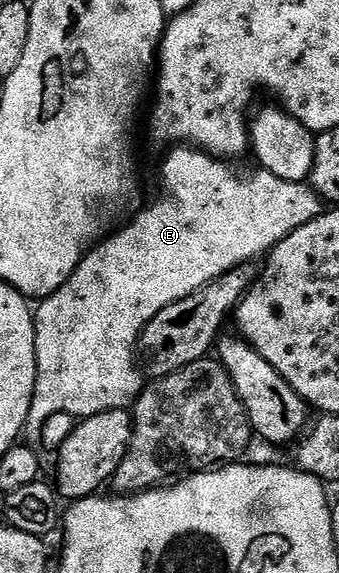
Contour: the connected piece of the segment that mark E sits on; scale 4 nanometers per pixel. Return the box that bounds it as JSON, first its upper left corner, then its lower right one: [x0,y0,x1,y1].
[27,146,323,434]

